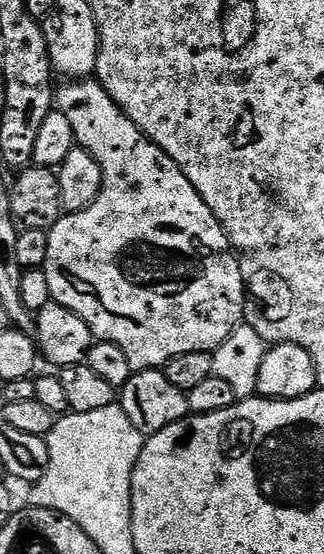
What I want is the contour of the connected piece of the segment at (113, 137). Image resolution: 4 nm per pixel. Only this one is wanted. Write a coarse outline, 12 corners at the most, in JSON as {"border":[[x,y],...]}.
{"border":[[98,79],[54,107],[101,166],[48,231],[52,301],[135,372],[245,316],[225,230]]}

